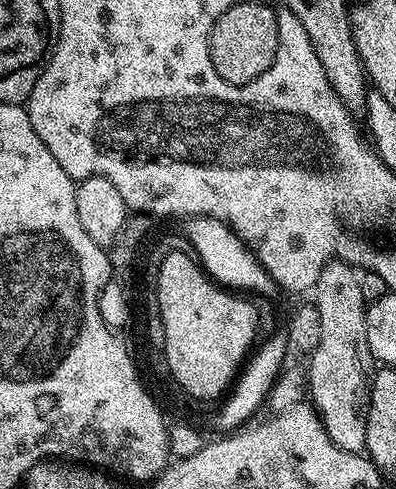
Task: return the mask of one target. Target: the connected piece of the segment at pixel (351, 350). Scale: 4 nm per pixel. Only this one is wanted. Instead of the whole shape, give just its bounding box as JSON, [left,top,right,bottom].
[308,262,376,451]

